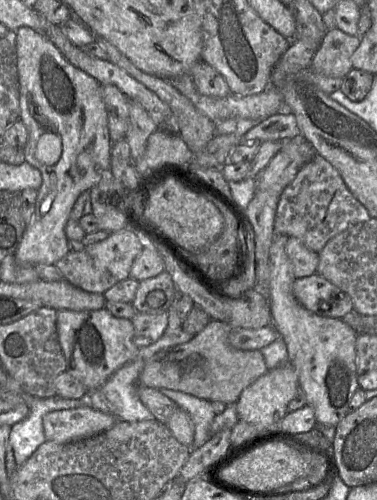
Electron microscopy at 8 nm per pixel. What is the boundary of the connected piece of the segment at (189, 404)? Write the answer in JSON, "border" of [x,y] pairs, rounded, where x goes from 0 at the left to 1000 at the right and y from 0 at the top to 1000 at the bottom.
{"border":[[[414,776],[488,818],[517,850],[517,868],[507,902],[538,892],[562,870],[594,858],[615,858],[634,842],[623,806],[602,808],[597,822],[573,830],[560,802],[517,794],[483,782]]]}

